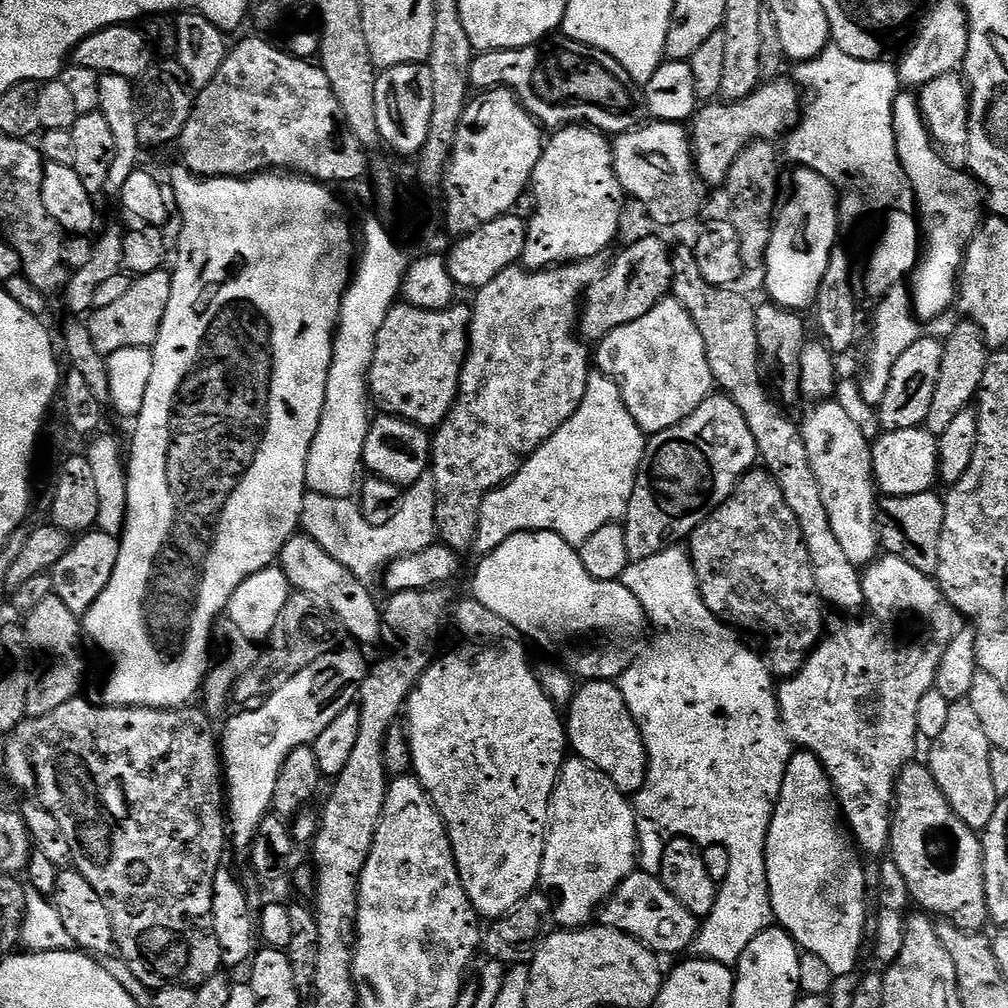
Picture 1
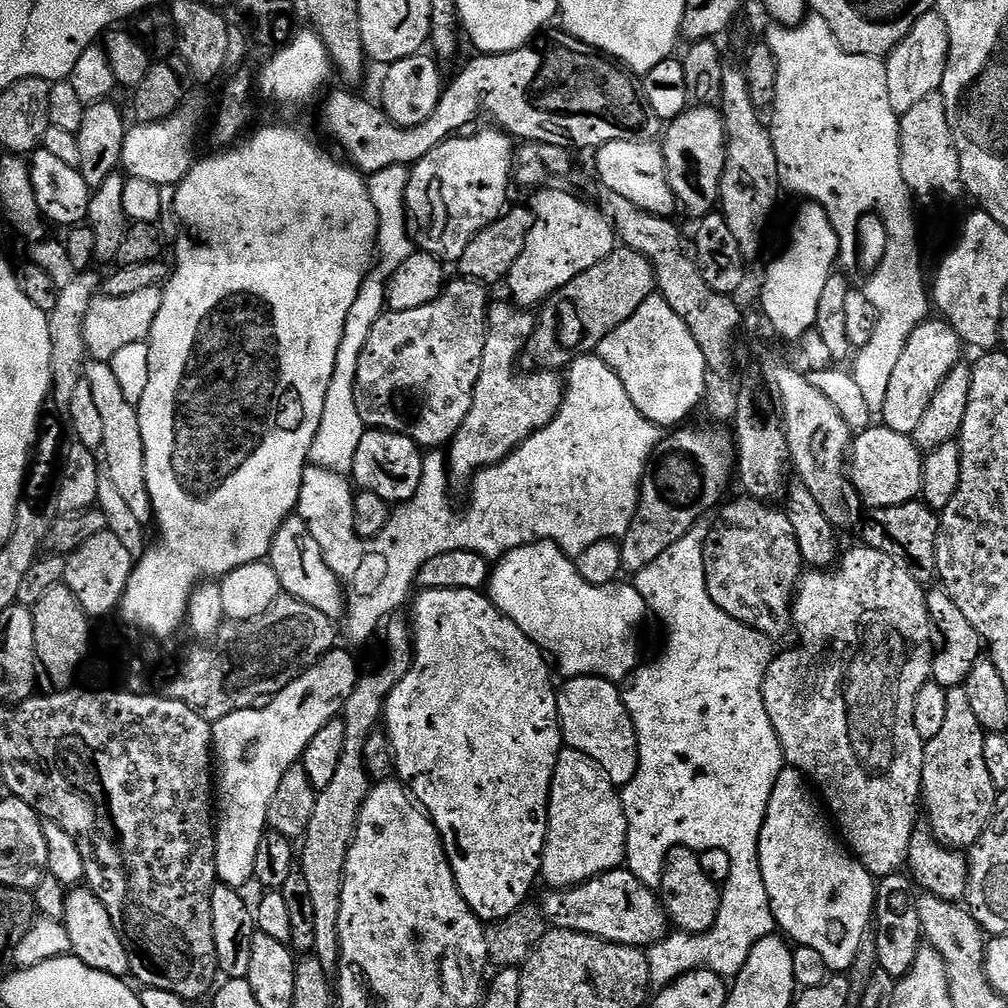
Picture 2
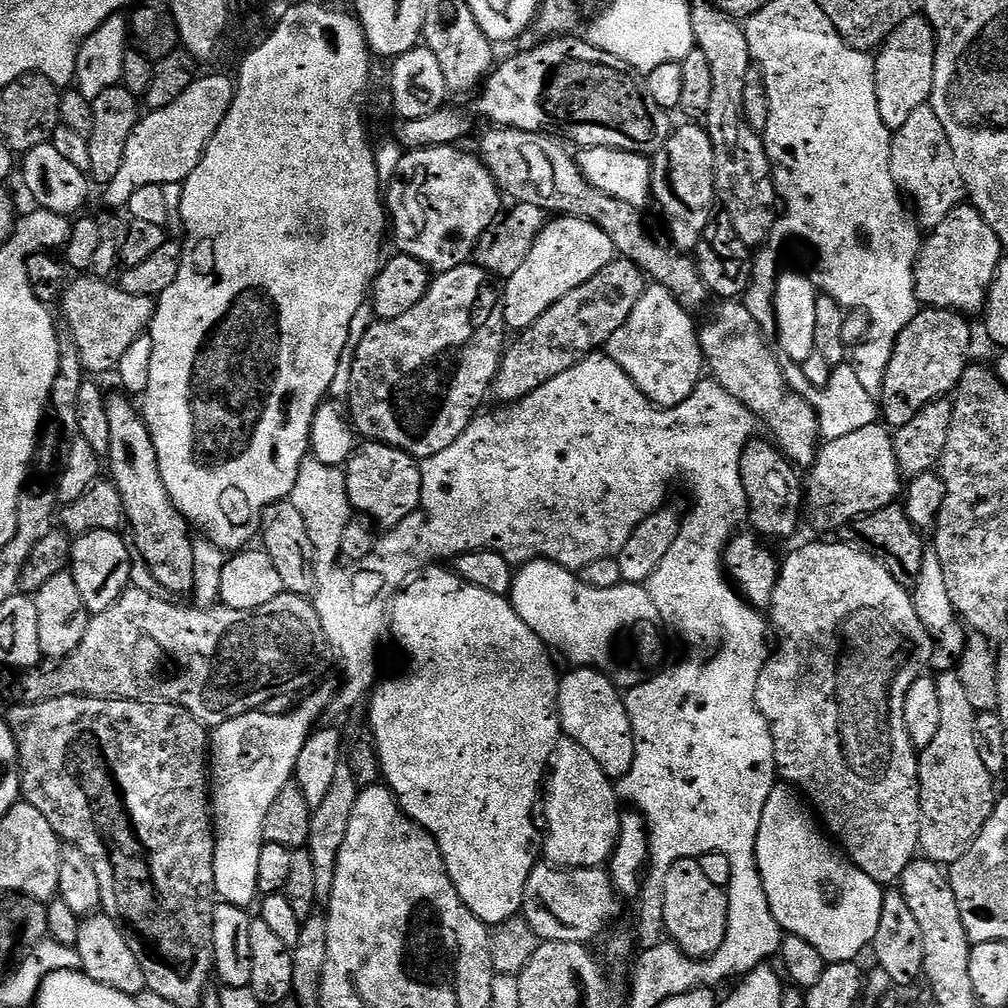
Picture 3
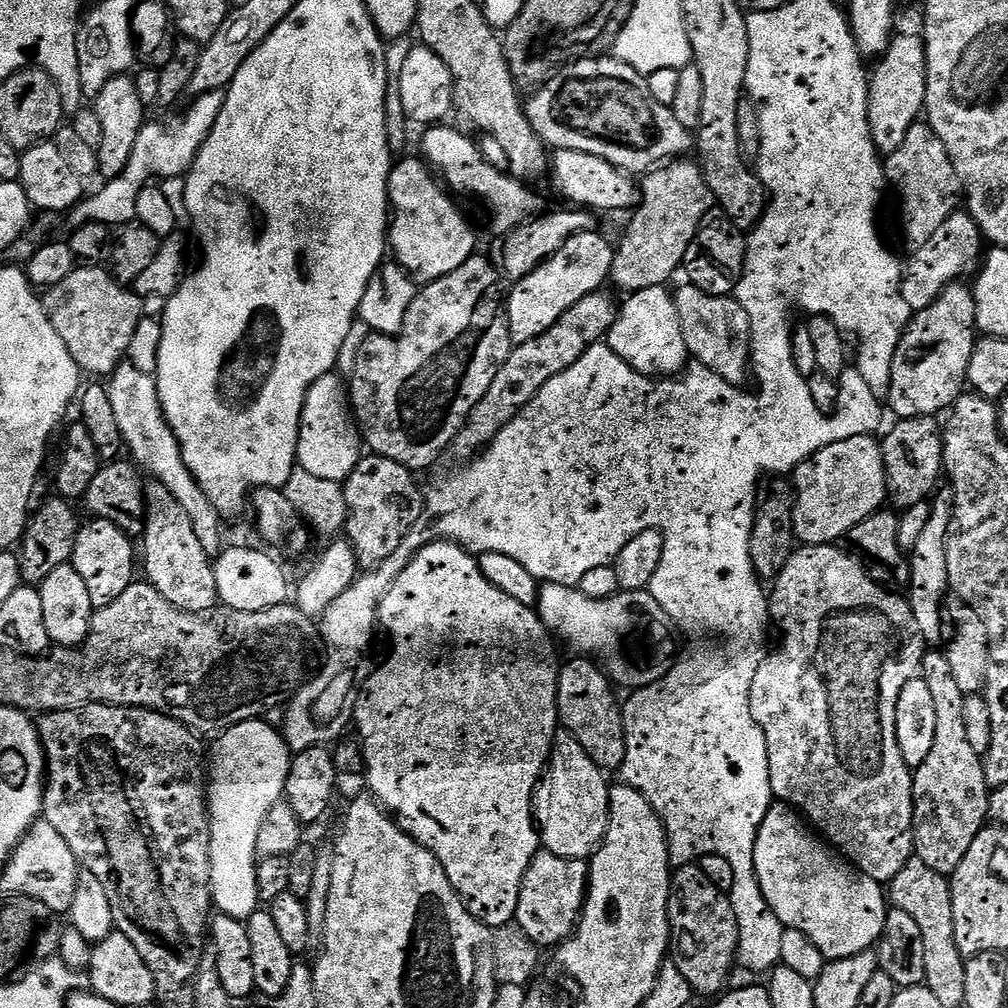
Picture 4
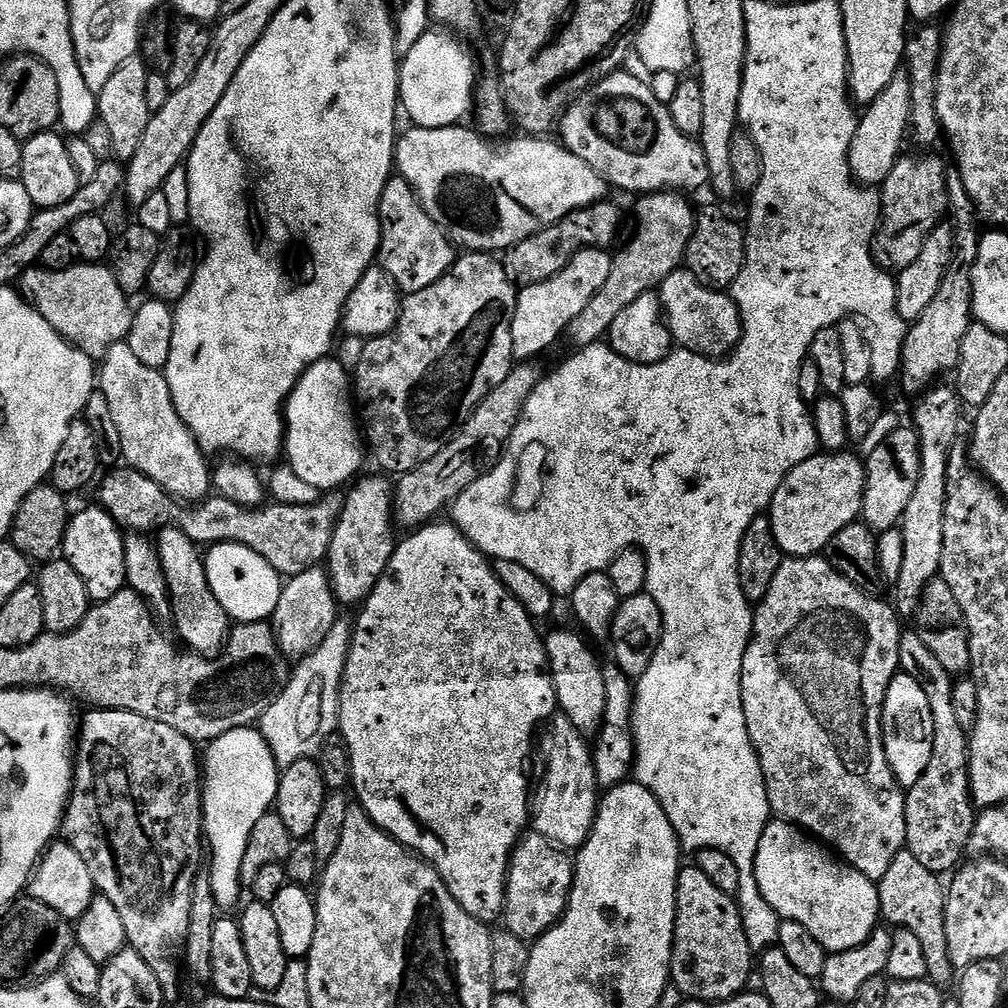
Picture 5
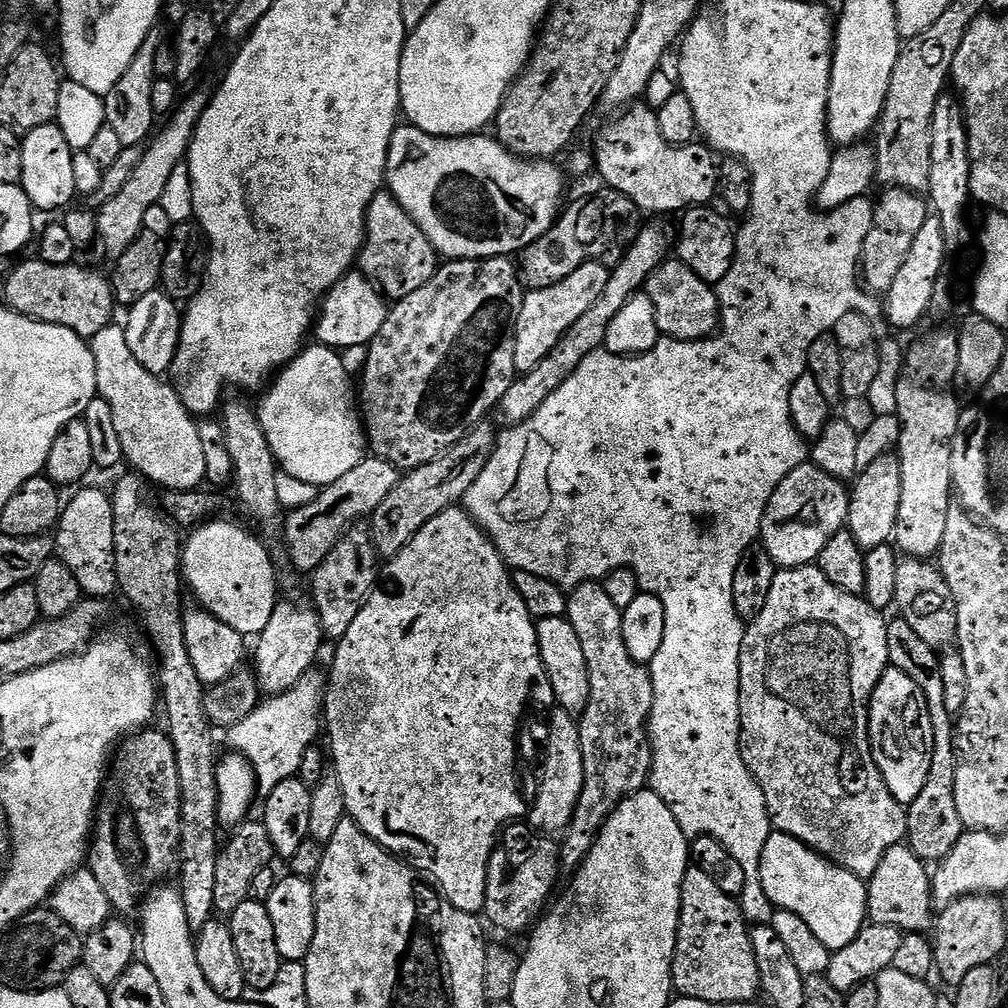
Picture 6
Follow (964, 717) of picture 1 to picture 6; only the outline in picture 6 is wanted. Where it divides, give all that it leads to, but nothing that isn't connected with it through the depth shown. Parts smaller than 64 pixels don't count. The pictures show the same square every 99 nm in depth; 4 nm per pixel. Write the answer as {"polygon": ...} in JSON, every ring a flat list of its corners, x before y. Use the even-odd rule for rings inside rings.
{"polygon":[[902,618,888,620,886,646,888,647,888,663,893,668,902,670,922,690,928,703,928,713,932,719,932,769,928,775,926,786,914,802,907,805,908,834,906,843,919,860,939,862,954,850,954,842,966,831,962,818,958,818,958,806,954,806,954,770,952,758,952,730,954,720,946,710,946,698,942,690,942,674,937,649,926,646,914,629]]}

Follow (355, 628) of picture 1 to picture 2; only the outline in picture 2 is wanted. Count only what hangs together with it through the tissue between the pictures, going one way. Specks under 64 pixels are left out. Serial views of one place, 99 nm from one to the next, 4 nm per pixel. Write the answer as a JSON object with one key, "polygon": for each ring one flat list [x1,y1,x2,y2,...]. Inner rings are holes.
{"polygon":[[298,514,288,516,279,527,267,559,274,572,278,574,281,589,287,595,306,602,306,606,314,606,314,610,322,610,322,614,331,618,333,622,341,619,346,608,346,589,334,574,334,570,330,570,326,565,321,547]]}

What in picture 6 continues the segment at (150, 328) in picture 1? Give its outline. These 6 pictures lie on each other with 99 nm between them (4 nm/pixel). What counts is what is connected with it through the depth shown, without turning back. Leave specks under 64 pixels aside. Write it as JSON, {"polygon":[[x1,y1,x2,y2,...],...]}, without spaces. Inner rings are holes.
{"polygon":[[39,258,24,260,17,268,15,265,9,271,7,280,3,281,3,303,23,316,64,326,74,334,91,338,113,323,114,293,111,283,105,277,103,280,98,273,88,268,76,267,75,263,54,266]]}

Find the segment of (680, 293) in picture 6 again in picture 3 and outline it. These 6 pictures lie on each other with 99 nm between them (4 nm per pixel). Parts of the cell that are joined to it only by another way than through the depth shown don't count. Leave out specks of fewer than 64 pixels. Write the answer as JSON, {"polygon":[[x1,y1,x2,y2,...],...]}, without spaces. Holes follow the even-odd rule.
{"polygon":[[728,298,717,304,720,305,713,310,712,317,698,328,700,348,711,379,721,384,738,403,746,405,757,421,772,431,775,447,793,465,811,469,822,440,817,412,789,388,781,361,775,351,772,353,764,345,760,324,747,303]]}

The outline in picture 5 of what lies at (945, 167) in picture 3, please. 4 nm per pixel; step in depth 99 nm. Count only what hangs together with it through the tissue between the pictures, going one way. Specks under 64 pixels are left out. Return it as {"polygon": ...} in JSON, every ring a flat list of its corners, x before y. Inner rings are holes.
{"polygon":[[901,155,894,170,879,185,882,223,872,241,872,256,889,274,905,272,922,254,924,243,937,231,936,223,945,219,948,210,948,180,946,168,924,156]]}

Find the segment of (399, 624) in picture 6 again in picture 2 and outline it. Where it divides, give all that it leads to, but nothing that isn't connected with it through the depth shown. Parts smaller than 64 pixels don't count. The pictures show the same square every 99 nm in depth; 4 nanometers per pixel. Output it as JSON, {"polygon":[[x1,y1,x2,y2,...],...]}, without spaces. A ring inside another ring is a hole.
{"polygon":[[430,590,421,591,420,597,410,604,410,627,412,629,412,665,407,674,394,686,384,704,383,727,392,743,392,753,396,763,396,776,408,789,417,804,428,813,432,825,444,840,444,849,452,867,458,890,470,906,470,910,481,922,495,922,514,914,529,899,528,896,541,875,540,861,544,859,544,843,548,837,548,795,556,769,556,759,560,756,562,737,557,685,552,685,552,672,549,657,531,640,508,616,503,616,496,605,483,591,474,590]]}

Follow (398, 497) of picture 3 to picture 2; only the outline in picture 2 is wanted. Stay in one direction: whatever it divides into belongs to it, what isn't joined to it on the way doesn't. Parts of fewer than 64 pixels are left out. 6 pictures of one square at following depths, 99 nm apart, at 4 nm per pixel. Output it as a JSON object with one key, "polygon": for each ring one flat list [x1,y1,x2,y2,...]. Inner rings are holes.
{"polygon":[[369,428,362,434,362,442,358,442,350,476,356,479,355,487,359,491,374,494,389,506,403,506,414,498,418,482,422,482,424,458,420,445,410,438,381,428]]}

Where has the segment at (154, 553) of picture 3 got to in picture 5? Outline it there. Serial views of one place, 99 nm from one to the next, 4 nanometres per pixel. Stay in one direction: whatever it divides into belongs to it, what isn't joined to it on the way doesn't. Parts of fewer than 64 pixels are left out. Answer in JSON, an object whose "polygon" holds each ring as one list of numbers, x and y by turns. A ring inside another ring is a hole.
{"polygon":[[161,528,157,536,160,537,155,537,154,543,166,578,168,600,172,603,171,619,176,620,176,632,184,639,183,647,198,656,219,656,228,643,230,621,210,590,201,549,177,528]]}

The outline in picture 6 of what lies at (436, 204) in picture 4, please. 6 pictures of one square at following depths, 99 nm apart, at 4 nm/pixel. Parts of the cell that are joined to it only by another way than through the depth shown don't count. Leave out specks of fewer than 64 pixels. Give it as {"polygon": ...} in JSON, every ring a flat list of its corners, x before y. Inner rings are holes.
{"polygon":[[381,190,368,207,368,223,364,246,360,249,358,268,367,276,389,301,395,302,414,294,414,290,426,286,434,278,438,267,436,247,422,234,422,230,402,210,391,192]]}

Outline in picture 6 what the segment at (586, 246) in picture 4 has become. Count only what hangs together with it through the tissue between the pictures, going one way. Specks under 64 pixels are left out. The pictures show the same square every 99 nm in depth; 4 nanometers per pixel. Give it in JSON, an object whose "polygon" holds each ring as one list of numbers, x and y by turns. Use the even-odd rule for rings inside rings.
{"polygon":[[599,262,583,264,574,270,574,274,562,278,562,282,537,292,528,292,525,300,523,297,519,301,514,316,514,366,517,373,534,370,534,366,538,366,538,362,542,362,542,358,554,350,558,338,562,338,562,334,566,334,566,330,570,330,570,326,574,326,574,322,578,322,578,318,582,318,582,314,586,314,594,302,598,302,602,290,606,290,608,274,609,269]]}

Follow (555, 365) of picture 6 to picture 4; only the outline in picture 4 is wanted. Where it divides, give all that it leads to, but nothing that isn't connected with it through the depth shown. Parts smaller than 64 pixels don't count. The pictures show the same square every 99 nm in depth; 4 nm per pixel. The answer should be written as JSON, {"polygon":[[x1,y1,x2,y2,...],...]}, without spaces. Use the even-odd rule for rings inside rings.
{"polygon":[[676,158,653,168,643,177,644,185,639,185,638,203,631,213,632,221,620,244,618,240,612,258,610,280,624,294,667,285,667,280,676,271,679,273,684,261,689,259,690,249,695,245,700,229,700,220,709,211,710,204,706,199,709,190,704,184,704,172,695,159,688,159,692,158]]}

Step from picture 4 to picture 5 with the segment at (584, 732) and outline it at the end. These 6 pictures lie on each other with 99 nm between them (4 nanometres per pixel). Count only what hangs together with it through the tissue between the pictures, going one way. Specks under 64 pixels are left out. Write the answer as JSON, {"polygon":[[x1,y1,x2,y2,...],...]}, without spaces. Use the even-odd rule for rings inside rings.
{"polygon":[[552,632,544,640,544,648,548,651,550,675,556,687,559,711,566,718,570,718,570,722,580,731,581,736,588,738,599,732,600,725,604,722,605,665,600,664,599,658,592,653,591,646,584,642,585,637,577,632]]}

